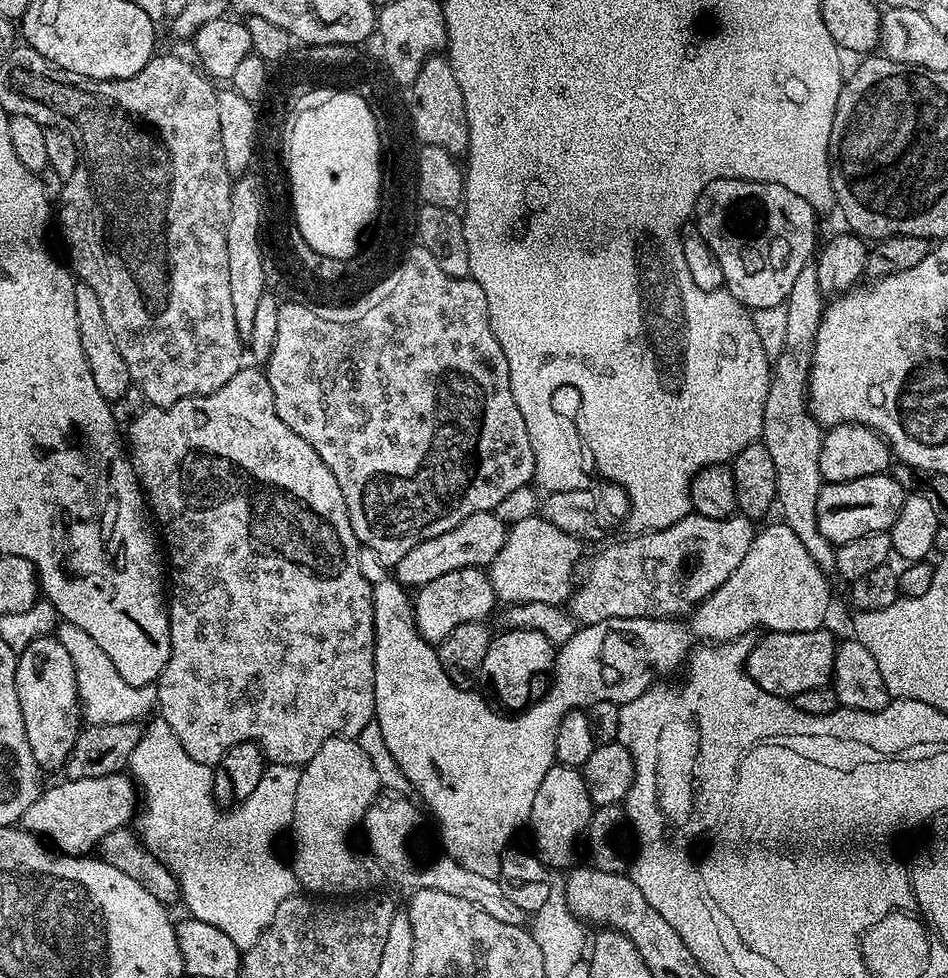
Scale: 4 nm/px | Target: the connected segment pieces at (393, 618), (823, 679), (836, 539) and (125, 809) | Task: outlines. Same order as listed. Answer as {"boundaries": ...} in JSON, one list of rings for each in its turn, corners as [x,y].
{"boundaries":[[[[388,578],[388,580],[382,581],[381,584],[377,583],[375,587],[373,587],[372,601],[374,602],[374,626],[376,627],[376,645],[374,646],[374,702],[376,703],[376,714],[374,717],[374,722],[382,730],[382,738],[386,741],[386,750],[390,750],[390,754],[394,754],[394,762],[398,762],[398,766],[402,770],[402,774],[406,774],[411,791],[413,793],[416,791],[417,794],[424,799],[425,806],[428,807],[434,815],[436,815],[436,820],[440,823],[440,840],[444,843],[445,850],[448,851],[448,854],[446,854],[447,859],[458,862],[462,866],[466,866],[466,870],[474,870],[474,874],[482,874],[482,878],[497,878],[499,874],[500,860],[503,858],[506,849],[512,844],[510,843],[512,840],[512,835],[514,835],[520,827],[523,829],[525,825],[527,825],[528,815],[530,814],[530,806],[534,806],[534,794],[538,794],[538,785],[541,784],[542,778],[546,778],[546,774],[550,771],[550,769],[552,769],[552,765],[556,763],[556,755],[554,754],[554,738],[558,735],[558,726],[562,722],[562,718],[566,718],[566,714],[570,714],[571,712],[587,709],[588,705],[593,704],[594,702],[614,702],[615,704],[622,705],[626,702],[630,702],[634,698],[638,698],[645,692],[645,690],[653,687],[653,685],[657,683],[658,678],[664,678],[664,675],[666,675],[667,672],[674,671],[679,664],[681,667],[681,665],[687,661],[690,655],[690,649],[693,647],[691,634],[688,633],[678,621],[676,621],[676,618],[649,618],[647,616],[639,616],[638,618],[614,618],[613,620],[603,620],[597,624],[585,624],[577,627],[576,632],[568,642],[559,645],[554,661],[554,671],[550,676],[550,679],[552,679],[552,685],[549,686],[548,693],[546,693],[540,701],[537,699],[535,702],[529,703],[528,707],[523,709],[523,711],[519,714],[501,714],[499,711],[496,711],[497,713],[492,712],[491,706],[488,705],[478,693],[467,692],[467,690],[464,689],[464,686],[461,686],[457,683],[457,681],[450,679],[450,677],[446,674],[446,670],[442,670],[442,662],[440,661],[439,651],[437,651],[433,645],[429,644],[428,641],[420,635],[420,631],[416,628],[416,622],[412,619],[412,600],[410,599],[409,589],[405,588],[403,584],[399,584],[399,582],[394,578]]],[[[827,627],[809,632],[768,632],[753,643],[748,654],[748,676],[762,690],[775,696],[791,698],[802,690],[814,690],[814,686],[828,684],[834,670],[834,658],[838,647],[837,637],[828,633]]],[[[890,474],[863,476],[853,480],[843,480],[837,484],[825,483],[818,494],[818,506],[816,507],[818,530],[822,530],[822,534],[826,534],[826,538],[834,546],[851,542],[861,534],[889,531],[901,519],[900,511],[904,508],[904,492],[906,492],[905,485],[897,482]]],[[[111,772],[98,778],[65,779],[63,783],[45,787],[22,821],[27,831],[53,840],[50,842],[63,855],[91,853],[106,834],[133,823],[138,812],[138,788],[131,775]]]]}

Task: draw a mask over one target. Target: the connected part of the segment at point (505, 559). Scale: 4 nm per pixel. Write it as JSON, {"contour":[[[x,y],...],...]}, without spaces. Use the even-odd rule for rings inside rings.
{"contour":[[[539,514],[511,525],[502,550],[498,550],[486,568],[497,601],[504,603],[505,600],[508,606],[526,602],[563,605],[574,587],[572,564],[581,563],[580,544],[577,537],[566,534],[566,530],[558,530],[558,526],[550,526]]]}

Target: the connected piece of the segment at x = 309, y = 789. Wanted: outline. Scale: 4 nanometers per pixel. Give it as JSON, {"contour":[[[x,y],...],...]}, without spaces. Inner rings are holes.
{"contour":[[[335,736],[326,742],[322,742],[322,746],[318,750],[318,754],[314,754],[314,758],[310,758],[308,764],[300,768],[300,781],[298,782],[298,794],[294,798],[294,814],[292,815],[292,826],[290,829],[290,837],[292,836],[292,856],[290,855],[290,867],[296,876],[296,883],[305,893],[319,894],[324,898],[336,898],[339,892],[356,892],[352,894],[360,894],[363,888],[372,888],[378,879],[378,869],[375,858],[367,851],[352,848],[352,831],[359,829],[364,822],[364,815],[367,810],[377,800],[378,793],[381,791],[378,782],[378,773],[374,770],[374,765],[370,762],[370,758],[366,758],[366,754],[362,750],[362,746],[355,740],[346,736]]]}

